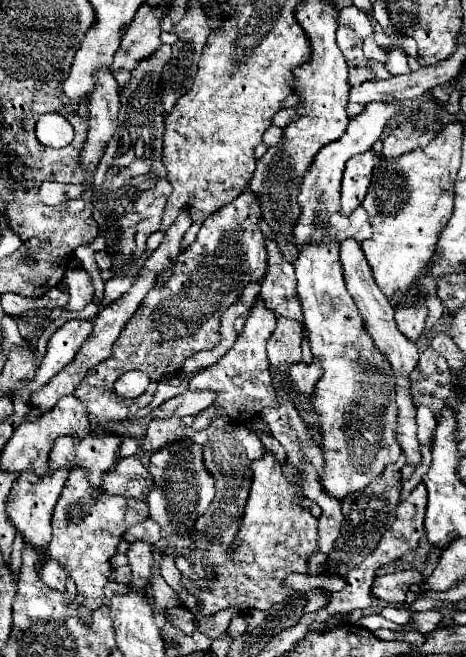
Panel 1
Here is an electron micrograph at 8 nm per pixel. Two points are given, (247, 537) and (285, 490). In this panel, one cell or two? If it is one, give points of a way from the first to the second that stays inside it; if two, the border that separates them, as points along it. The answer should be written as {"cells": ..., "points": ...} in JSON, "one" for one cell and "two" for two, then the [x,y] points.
{"cells":"one","points":[[265,539],[283,513]]}

